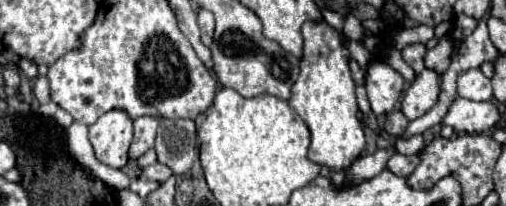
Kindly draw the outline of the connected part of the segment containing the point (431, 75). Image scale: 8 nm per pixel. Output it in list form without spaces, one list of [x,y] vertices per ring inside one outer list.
[[[424,69],[416,81],[408,87],[404,99],[402,99],[402,113],[412,121],[422,117],[426,111],[430,111],[438,103],[442,85],[442,75],[434,69]]]

